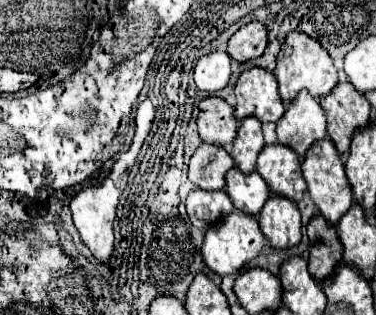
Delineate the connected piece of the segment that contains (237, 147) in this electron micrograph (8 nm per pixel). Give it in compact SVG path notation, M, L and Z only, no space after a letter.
M246 117L240 123L238 135L232 143L232 159L236 161L236 167L242 173L252 173L256 169L256 159L258 153L264 147L264 139L262 139L262 123L256 117Z

